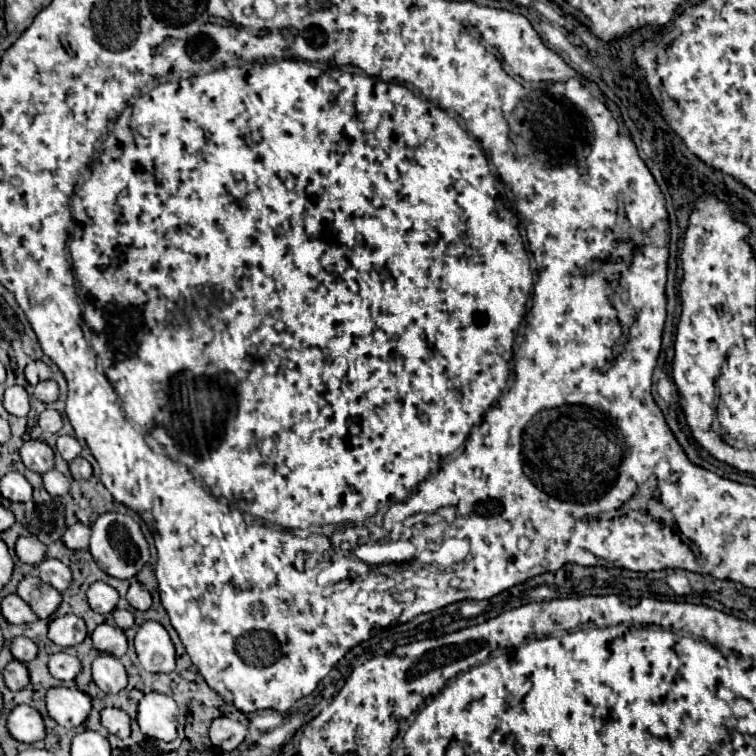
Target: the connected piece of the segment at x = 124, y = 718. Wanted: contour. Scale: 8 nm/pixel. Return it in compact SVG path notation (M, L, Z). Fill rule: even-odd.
M104 708L100 712L102 716L102 726L110 732L116 734L118 738L128 738L130 736L130 716L120 710L120 708Z

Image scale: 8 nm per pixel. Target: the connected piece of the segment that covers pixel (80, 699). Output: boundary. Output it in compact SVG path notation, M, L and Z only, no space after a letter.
M50 688L46 694L46 708L60 726L78 728L90 716L92 698L72 688Z

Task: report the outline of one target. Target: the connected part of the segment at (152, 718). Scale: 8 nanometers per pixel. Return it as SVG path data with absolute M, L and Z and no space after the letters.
M150 692L140 700L138 706L138 724L146 736L156 740L172 742L178 728L178 704L160 692Z

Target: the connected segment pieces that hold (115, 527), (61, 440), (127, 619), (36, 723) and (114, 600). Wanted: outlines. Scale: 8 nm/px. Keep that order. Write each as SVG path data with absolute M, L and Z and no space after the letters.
M106 512L98 516L98 520L92 524L92 538L90 538L90 552L96 560L96 564L110 576L120 580L134 578L150 560L150 548L148 542L140 530L140 524L134 522L126 514L118 512Z
M58 436L56 450L62 454L62 458L66 462L72 462L82 452L82 446L80 446L80 442L74 436Z
M114 610L112 614L114 614L114 622L116 622L118 628L128 630L128 628L134 626L134 614L132 612L128 612L128 610Z
M20 704L16 706L10 714L8 714L8 732L26 744L44 740L46 736L46 726L44 720L40 716L38 710L34 710L32 706Z
M94 582L90 588L88 588L88 602L90 602L90 608L98 614L108 614L116 608L118 604L118 592L104 584L104 582Z

